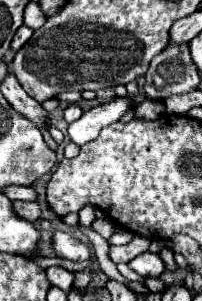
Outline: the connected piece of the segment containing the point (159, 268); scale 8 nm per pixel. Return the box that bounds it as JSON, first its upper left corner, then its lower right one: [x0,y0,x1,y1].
[128,253,164,277]

